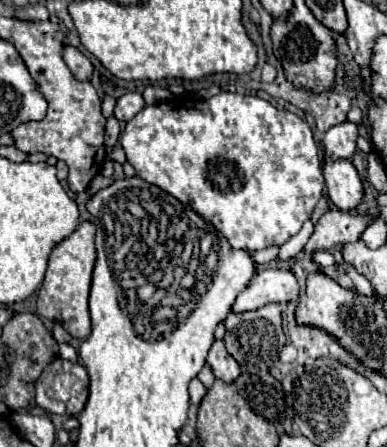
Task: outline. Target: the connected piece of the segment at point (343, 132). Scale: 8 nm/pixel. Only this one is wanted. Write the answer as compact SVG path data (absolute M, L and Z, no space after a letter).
M349 121L335 125L325 133L323 141L329 159L351 159L357 149L357 125Z

